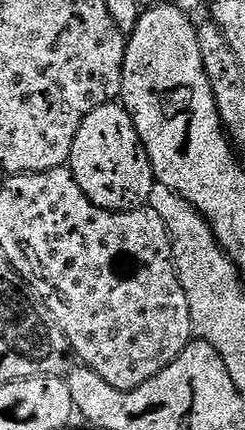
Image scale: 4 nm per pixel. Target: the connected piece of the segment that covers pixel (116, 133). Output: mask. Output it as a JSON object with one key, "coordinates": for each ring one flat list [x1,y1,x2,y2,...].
{"coordinates":[[95,106,75,126,71,134,71,151,67,154,70,181,95,206,113,210,124,205,123,197,131,190,135,178,135,154,123,139,123,130,107,106]]}

